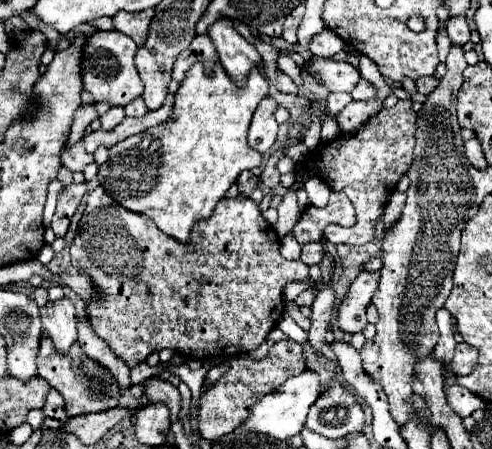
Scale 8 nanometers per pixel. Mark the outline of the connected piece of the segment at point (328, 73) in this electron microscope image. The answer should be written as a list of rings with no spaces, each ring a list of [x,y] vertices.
[[[310,58],[312,66],[310,72],[326,84],[330,92],[352,92],[358,80],[362,78],[360,72],[348,64],[348,62],[338,62],[338,60],[326,60],[326,58]]]

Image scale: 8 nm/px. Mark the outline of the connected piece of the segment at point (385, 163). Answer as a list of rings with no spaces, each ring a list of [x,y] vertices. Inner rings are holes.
[[[398,100],[392,108],[380,110],[372,120],[370,126],[358,130],[356,134],[338,136],[328,144],[320,144],[312,152],[312,160],[308,166],[314,166],[320,178],[338,192],[344,192],[356,208],[356,224],[354,226],[338,226],[330,224],[330,232],[324,232],[328,242],[348,244],[348,246],[362,246],[372,240],[374,224],[382,216],[384,206],[390,194],[396,188],[396,182],[406,174],[412,164],[412,148],[414,148],[414,126],[416,112],[412,110],[410,100]]]

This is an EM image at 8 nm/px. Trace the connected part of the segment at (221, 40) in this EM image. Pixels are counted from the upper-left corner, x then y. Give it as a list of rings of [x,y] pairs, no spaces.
[[[218,18],[210,28],[208,36],[216,46],[218,58],[230,78],[242,86],[252,66],[256,66],[262,58],[256,48],[234,28],[230,18]]]

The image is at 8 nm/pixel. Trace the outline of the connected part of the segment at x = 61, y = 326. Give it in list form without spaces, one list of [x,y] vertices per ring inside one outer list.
[[[68,298],[58,302],[48,302],[40,308],[42,336],[50,338],[58,354],[66,354],[76,342],[76,312],[74,304]]]

